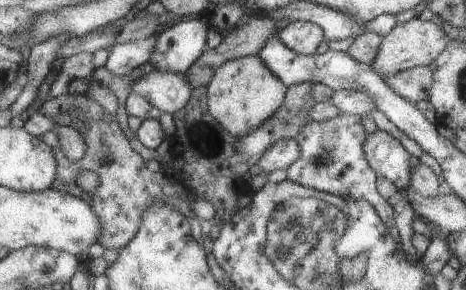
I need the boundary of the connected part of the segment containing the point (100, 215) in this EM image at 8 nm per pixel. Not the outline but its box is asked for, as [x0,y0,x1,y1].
[51,109,197,249]

